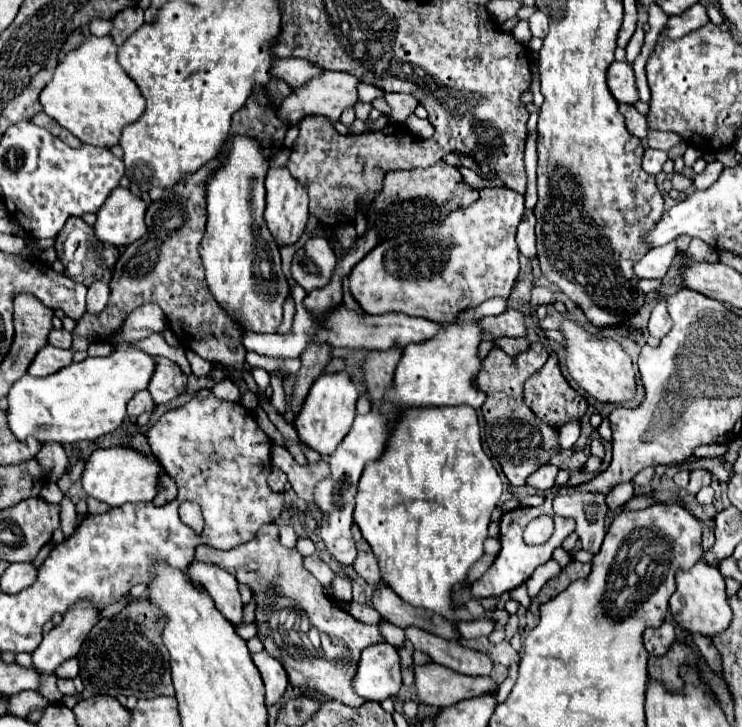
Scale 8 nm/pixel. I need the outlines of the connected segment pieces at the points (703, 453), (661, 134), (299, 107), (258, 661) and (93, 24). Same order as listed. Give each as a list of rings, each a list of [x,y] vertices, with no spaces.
[[[704,445],[704,447],[698,447],[694,451],[694,455],[698,459],[702,459],[702,457],[722,457],[724,453],[726,453],[726,445]]]
[[[648,129],[648,135],[646,135],[646,145],[652,147],[652,149],[664,149],[668,151],[672,145],[676,145],[682,137],[676,135],[676,133],[666,133],[666,131],[654,131],[654,129]]]
[[[324,71],[316,79],[306,81],[302,87],[292,89],[292,93],[286,99],[282,99],[282,107],[278,107],[278,111],[282,111],[282,119],[286,119],[286,123],[290,123],[290,125],[298,125],[300,119],[304,119],[306,115],[312,115],[312,113],[320,113],[320,115],[330,117],[332,121],[340,121],[342,111],[358,101],[356,85],[358,85],[358,79],[350,73]]]
[[[266,651],[252,655],[252,661],[258,667],[264,687],[266,687],[266,705],[278,703],[288,687],[288,675],[284,667],[274,657],[270,657]]]
[[[95,18],[90,22],[89,29],[91,34],[101,37],[104,35],[108,35],[108,33],[112,29],[112,26],[113,26],[112,20]]]

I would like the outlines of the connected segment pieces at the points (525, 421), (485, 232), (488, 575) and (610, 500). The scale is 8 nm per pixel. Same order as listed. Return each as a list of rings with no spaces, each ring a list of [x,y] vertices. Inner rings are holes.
[[[532,343],[528,351],[516,357],[508,357],[502,349],[494,347],[482,361],[482,369],[476,375],[476,387],[486,393],[486,401],[482,405],[486,445],[512,485],[526,485],[528,475],[532,475],[538,467],[548,463],[558,453],[556,429],[542,423],[524,403],[524,383],[546,363],[546,359],[548,351],[542,343]]]
[[[482,189],[480,199],[470,207],[462,207],[450,213],[436,229],[412,237],[406,235],[406,243],[386,241],[372,249],[350,273],[350,291],[362,309],[370,315],[406,313],[432,319],[438,323],[450,323],[462,309],[478,307],[492,297],[506,297],[518,277],[518,245],[514,241],[516,227],[524,215],[524,195],[510,189]]]
[[[546,495],[544,503],[542,503],[540,507],[518,507],[518,509],[508,511],[508,513],[502,515],[502,519],[500,519],[500,545],[502,545],[502,549],[500,549],[496,561],[492,563],[492,567],[472,585],[472,595],[474,595],[474,597],[492,597],[492,595],[494,595],[494,597],[500,597],[502,593],[508,593],[508,591],[516,589],[518,585],[522,585],[522,583],[534,573],[534,569],[536,569],[538,565],[544,565],[546,561],[552,559],[554,549],[560,547],[562,541],[574,531],[574,521],[554,515],[554,511],[550,509],[550,505],[552,505],[552,497]],[[540,515],[548,515],[548,517],[554,519],[554,533],[552,533],[552,537],[550,537],[546,543],[542,543],[542,545],[526,545],[524,539],[522,539],[522,533],[524,533],[526,525],[528,525],[532,519],[540,517]]]
[[[618,483],[618,485],[606,495],[606,503],[608,503],[610,509],[618,509],[618,507],[626,505],[632,497],[634,497],[634,487],[632,487],[632,483]]]

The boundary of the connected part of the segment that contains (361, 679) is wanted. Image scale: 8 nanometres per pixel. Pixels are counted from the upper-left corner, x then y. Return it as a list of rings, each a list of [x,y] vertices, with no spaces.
[[[376,643],[362,651],[354,675],[354,691],[366,701],[384,701],[394,697],[402,685],[400,657],[390,643]]]

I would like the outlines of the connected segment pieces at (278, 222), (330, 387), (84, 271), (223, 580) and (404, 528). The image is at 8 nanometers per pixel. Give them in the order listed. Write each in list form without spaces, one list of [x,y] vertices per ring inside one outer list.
[[[286,167],[282,169],[268,169],[266,175],[266,213],[264,219],[276,239],[278,245],[290,245],[296,243],[302,231],[306,229],[308,223],[308,191],[298,179],[290,175]]]
[[[344,369],[338,373],[324,373],[320,375],[312,387],[310,393],[302,405],[302,411],[298,413],[294,427],[298,431],[298,439],[318,451],[320,455],[330,455],[338,443],[346,437],[346,433],[352,427],[352,421],[356,417],[356,399],[358,399],[358,385],[354,383],[352,375]]]
[[[70,217],[66,221],[66,225],[62,227],[62,231],[56,235],[56,245],[54,245],[58,259],[62,261],[62,265],[66,269],[66,277],[70,277],[86,287],[92,285],[94,281],[110,281],[114,263],[118,261],[118,249],[114,249],[112,245],[98,243],[92,233],[94,233],[92,227],[86,225],[80,217]]]
[[[194,559],[190,567],[186,569],[188,577],[198,585],[200,589],[208,591],[212,601],[216,603],[216,609],[234,625],[242,621],[242,601],[238,593],[238,581],[228,571],[222,571],[220,567],[214,567],[210,563],[202,563]]]
[[[458,405],[442,409],[408,409],[402,415],[402,423],[398,423],[394,429],[382,459],[368,463],[360,477],[354,521],[378,559],[382,581],[392,587],[406,603],[438,613],[448,619],[454,629],[458,629],[452,587],[462,583],[468,577],[472,565],[484,555],[490,517],[498,507],[500,495],[502,481],[488,455],[484,455],[478,417],[472,407]]]

